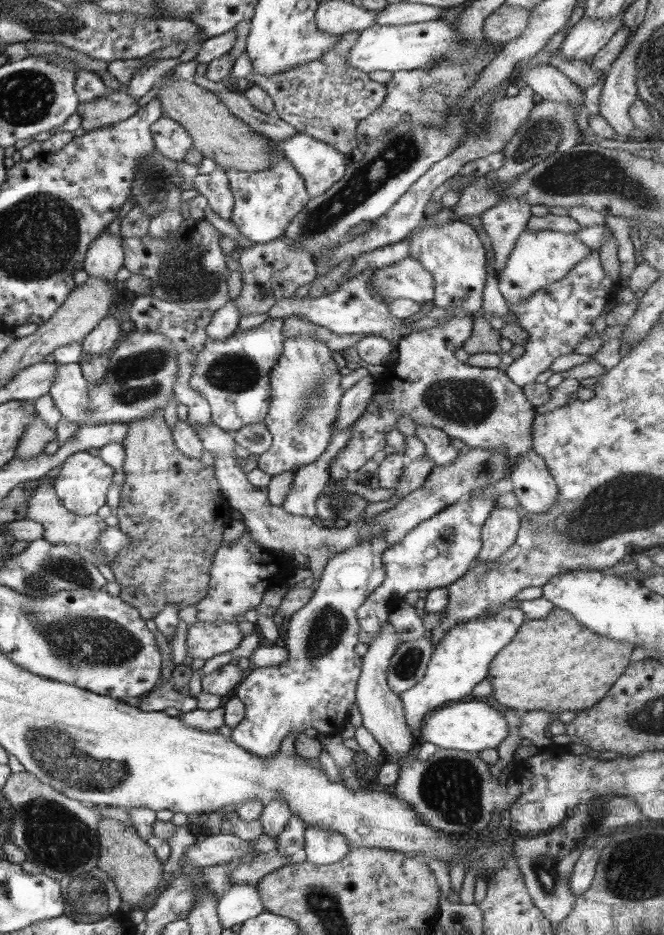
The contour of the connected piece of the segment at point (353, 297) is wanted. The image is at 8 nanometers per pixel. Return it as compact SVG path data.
M370 265L364 271L360 271L358 275L354 275L352 279L342 281L342 284L334 292L318 295L318 297L282 297L268 310L268 316L279 319L300 316L302 320L306 318L308 322L314 322L314 324L323 326L336 334L376 335L392 342L396 348L402 338L406 338L416 329L412 330L413 322L406 324L404 319L396 318L390 312L388 305L370 290L368 278L375 269Z

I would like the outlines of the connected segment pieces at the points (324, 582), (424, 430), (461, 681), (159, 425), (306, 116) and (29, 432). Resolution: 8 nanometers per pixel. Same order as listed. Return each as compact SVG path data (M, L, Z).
M379 531L366 539L362 537L347 550L330 556L310 601L290 617L284 646L288 652L286 662L282 662L280 666L251 667L243 682L238 684L236 693L232 696L245 704L245 717L232 729L231 738L246 752L260 758L272 758L278 754L284 739L294 731L300 734L311 726L319 733L341 733L349 722L350 707L356 703L355 693L361 673L361 657L354 651L354 647L360 642L356 614L366 597L385 582L383 560L386 550L384 533Z
M418 423L415 425L417 437L426 446L426 456L434 461L435 466L449 465L454 459L460 457L460 450L450 443L451 436L442 429L434 425L418 425Z
M504 606L490 616L481 619L468 619L467 622L446 630L438 646L434 646L430 662L427 664L423 680L409 690L400 693L404 707L404 717L408 727L417 736L422 728L426 714L453 701L472 694L472 689L487 678L490 663L494 657L512 642L526 616L520 608Z
M156 409L154 413L146 415L136 421L128 423L128 434L124 437L122 445L124 445L125 459L123 462L123 468L125 472L125 482L120 489L120 502L117 507L117 517L119 520L120 530L126 533L126 536L130 537L130 543L127 544L123 550L115 556L110 562L110 567L114 572L117 583L121 587L121 594L119 595L122 600L128 602L138 613L141 618L154 619L166 606L169 604L175 604L179 607L179 611L188 607L189 605L197 605L206 595L209 594L210 583L210 570L213 565L213 554L223 544L222 536L224 530L228 528L228 525L232 522L232 510L220 510L222 508L223 496L221 494L220 486L216 475L214 475L215 468L204 465L200 458L188 457L186 453L176 448L174 439L171 434L170 425L164 420L164 413L162 409Z
M350 31L340 35L340 39L312 62L294 66L281 74L263 76L251 72L249 79L260 86L271 98L276 116L280 117L298 133L306 134L320 142L326 142L336 151L349 156L359 141L356 137L358 124L371 116L385 102L387 84L371 80L368 74L349 66L346 56L354 42L358 42L361 31Z
M36 414L34 419L30 421L30 425L26 427L26 433L20 437L15 458L20 458L20 460L36 458L36 456L43 454L48 443L56 438L56 431L48 427L46 421Z

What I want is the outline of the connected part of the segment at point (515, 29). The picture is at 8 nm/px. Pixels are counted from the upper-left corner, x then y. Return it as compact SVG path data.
M505 2L485 19L482 28L485 40L500 47L518 38L526 30L530 12L530 9L512 7Z

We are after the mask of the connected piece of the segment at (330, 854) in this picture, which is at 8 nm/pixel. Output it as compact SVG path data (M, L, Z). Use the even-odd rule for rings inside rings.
M312 825L305 828L304 839L307 860L315 865L333 865L342 860L351 849L342 834Z

